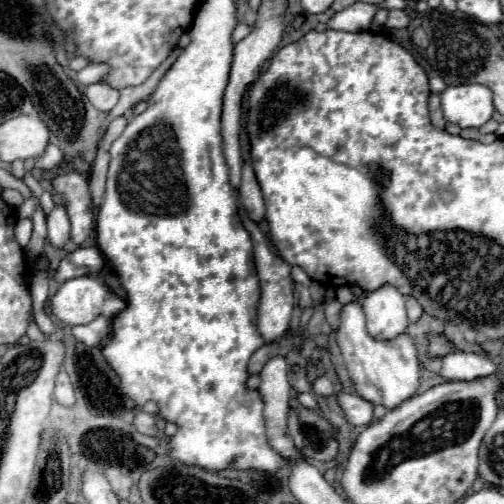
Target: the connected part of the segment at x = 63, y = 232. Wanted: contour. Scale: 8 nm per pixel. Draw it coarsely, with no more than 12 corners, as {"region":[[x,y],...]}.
{"region":[[64,205],[46,217],[48,243],[62,249],[70,239]]}

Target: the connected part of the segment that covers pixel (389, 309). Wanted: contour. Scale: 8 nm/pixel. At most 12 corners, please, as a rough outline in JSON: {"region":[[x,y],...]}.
{"region":[[392,285],[364,297],[366,331],[378,341],[410,325],[406,299]]}

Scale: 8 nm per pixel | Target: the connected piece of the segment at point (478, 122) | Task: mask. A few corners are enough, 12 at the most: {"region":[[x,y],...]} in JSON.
{"region":[[484,85],[440,93],[442,113],[458,127],[482,127],[494,113]]}

